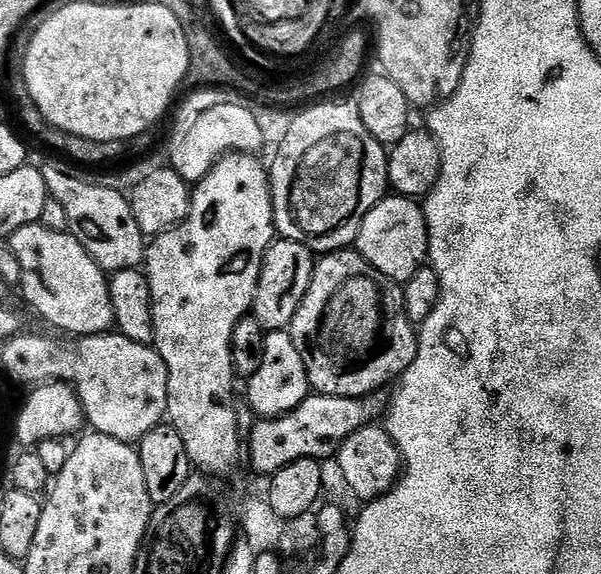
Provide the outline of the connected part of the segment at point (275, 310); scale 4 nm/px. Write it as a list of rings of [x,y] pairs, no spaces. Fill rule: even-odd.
[[[277,239],[268,248],[260,267],[258,286],[254,294],[251,315],[264,327],[265,333],[282,332],[291,325],[306,290],[312,285],[317,257],[306,246],[293,240]]]

